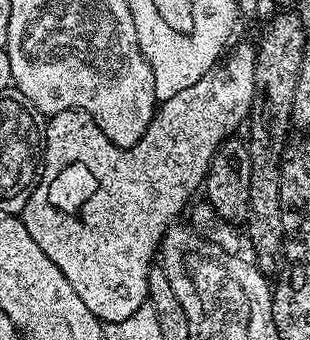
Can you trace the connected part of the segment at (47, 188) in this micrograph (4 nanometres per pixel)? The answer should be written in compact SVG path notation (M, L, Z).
M255 44L238 46L232 54L229 52L223 59L217 61L212 69L206 71L202 75L202 79L199 79L192 87L188 87L165 101L160 101L156 114L152 117L150 127L144 132L142 139L138 139L138 143L134 143L129 149L123 149L110 143L110 139L106 139L106 135L100 130L98 123L94 123L92 116L81 109L53 113L47 118L42 129L44 140L42 168L39 170L38 180L35 182L34 188L29 192L28 201L24 205L22 220L26 231L30 231L30 239L34 239L34 243L38 243L38 247L42 247L42 251L46 251L46 255L62 271L62 275L66 275L66 279L70 279L70 287L74 287L74 291L78 291L78 299L82 299L86 303L86 307L90 307L90 311L100 322L111 323L130 319L133 312L141 309L148 301L148 273L154 267L154 258L160 248L160 240L163 239L169 225L179 218L176 216L184 208L184 212L189 208L190 202L193 200L192 192L203 186L204 178L208 176L212 157L218 151L220 144L233 136L239 125L241 128L247 122L248 113L252 109L252 100L256 94L256 50Z

